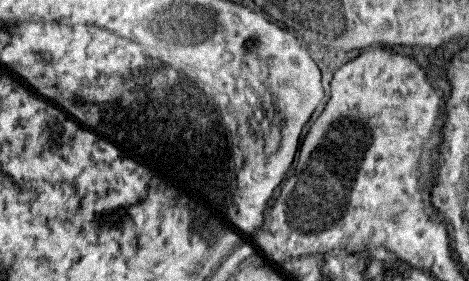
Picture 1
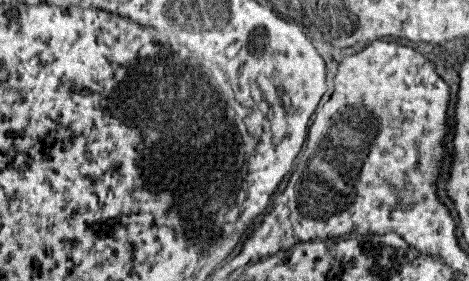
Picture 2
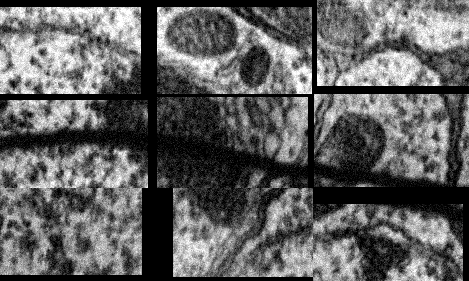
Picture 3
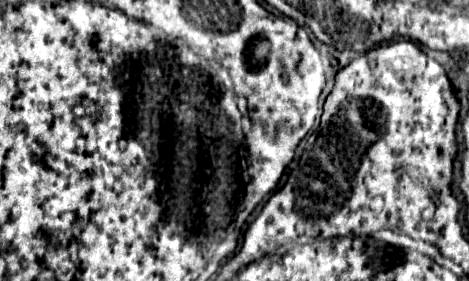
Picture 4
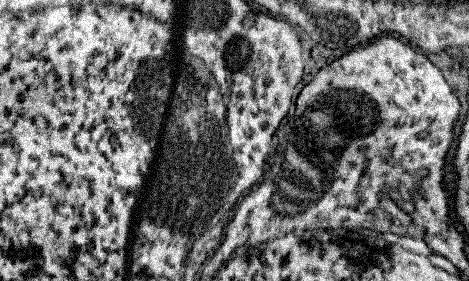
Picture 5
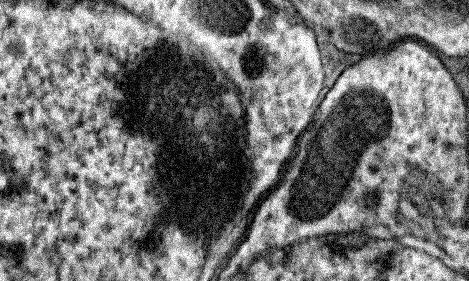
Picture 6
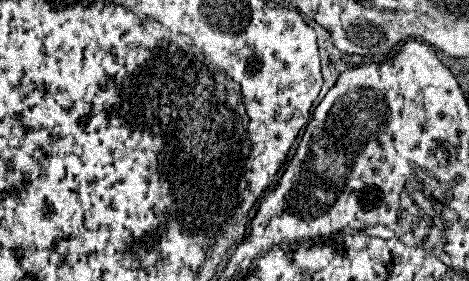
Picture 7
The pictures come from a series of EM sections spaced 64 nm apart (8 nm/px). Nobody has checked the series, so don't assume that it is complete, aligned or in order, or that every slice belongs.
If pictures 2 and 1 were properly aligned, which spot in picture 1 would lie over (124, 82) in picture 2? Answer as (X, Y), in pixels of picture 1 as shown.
(118, 91)

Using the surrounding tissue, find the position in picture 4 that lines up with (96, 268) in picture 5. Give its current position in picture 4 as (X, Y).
(79, 264)

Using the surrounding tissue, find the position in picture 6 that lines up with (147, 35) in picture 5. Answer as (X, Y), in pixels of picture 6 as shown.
(122, 30)

